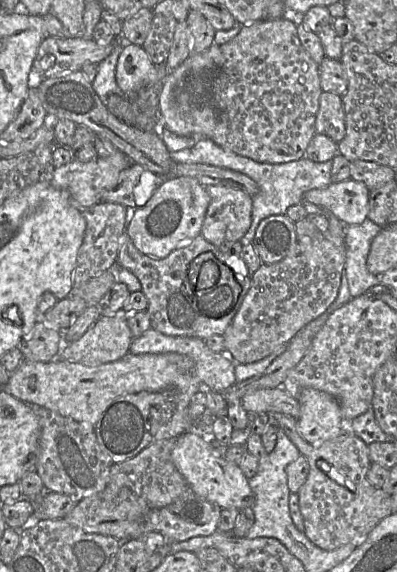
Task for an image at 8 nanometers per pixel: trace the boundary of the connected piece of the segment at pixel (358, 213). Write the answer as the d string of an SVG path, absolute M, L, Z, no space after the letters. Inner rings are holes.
M350 178L306 192L303 203L313 203L329 210L345 225L357 225L368 218L369 193L363 182Z

